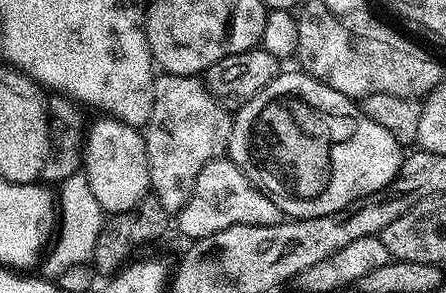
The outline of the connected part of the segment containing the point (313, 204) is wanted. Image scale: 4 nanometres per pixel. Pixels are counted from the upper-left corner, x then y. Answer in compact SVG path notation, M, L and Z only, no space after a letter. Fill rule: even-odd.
M303 70L295 71L281 71L280 75L275 76L261 92L254 94L254 98L250 98L250 102L239 105L232 121L227 155L246 174L246 178L250 178L256 187L260 188L280 207L281 213L285 217L305 220L322 214L334 214L338 210L342 210L342 206L350 206L350 202L354 202L366 194L374 194L374 190L382 190L382 186L389 184L398 174L402 159L402 146L396 141L394 134L390 134L390 130L382 130L382 126L378 126L378 122L370 122L370 118L366 118L366 114L360 112L353 97L342 95L338 90L334 90L328 84L318 82Z

